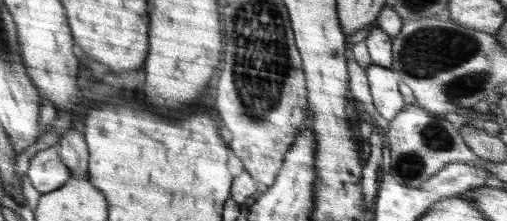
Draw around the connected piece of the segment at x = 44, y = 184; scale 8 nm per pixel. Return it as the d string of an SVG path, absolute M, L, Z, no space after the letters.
M55 147L38 151L30 159L29 164L26 174L33 188L41 195L57 191L71 179L70 168Z

